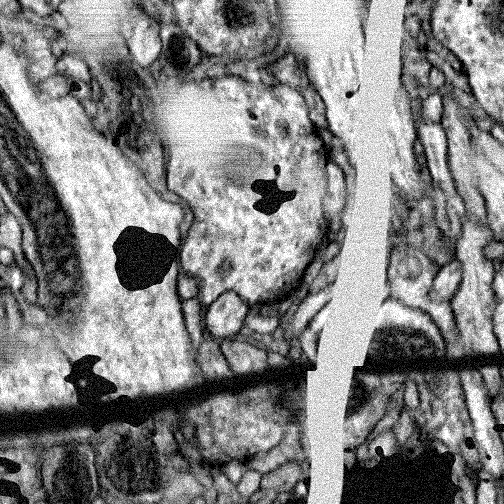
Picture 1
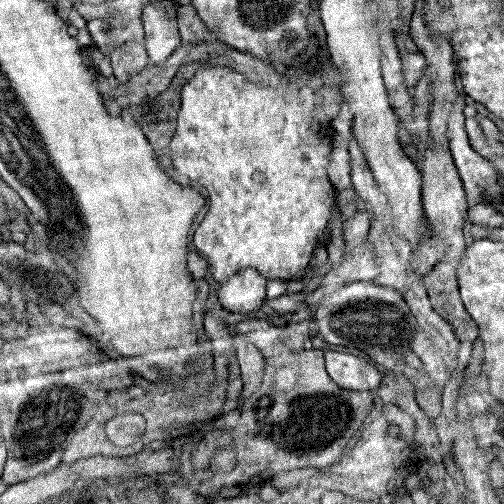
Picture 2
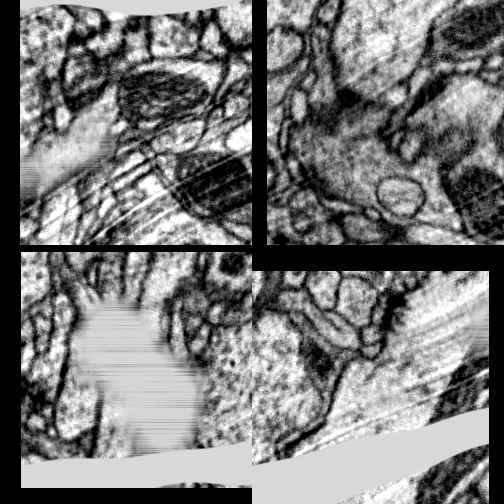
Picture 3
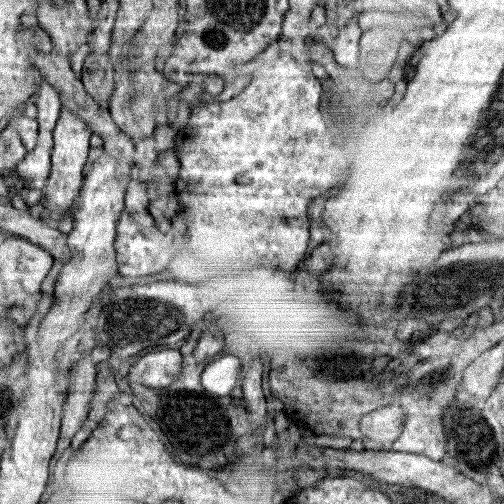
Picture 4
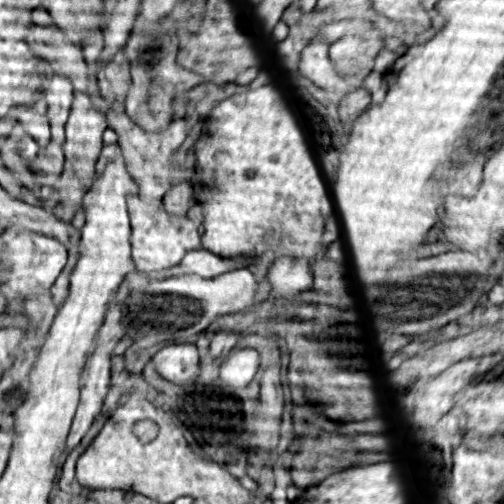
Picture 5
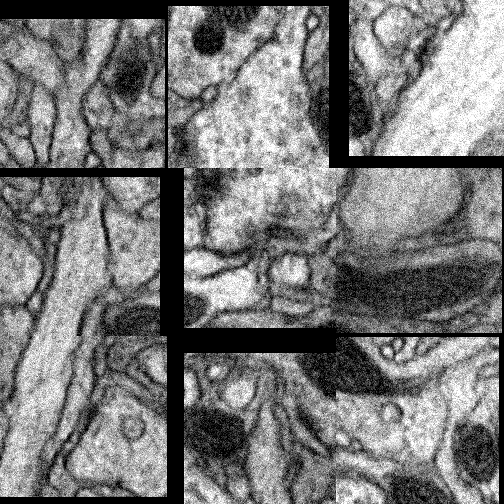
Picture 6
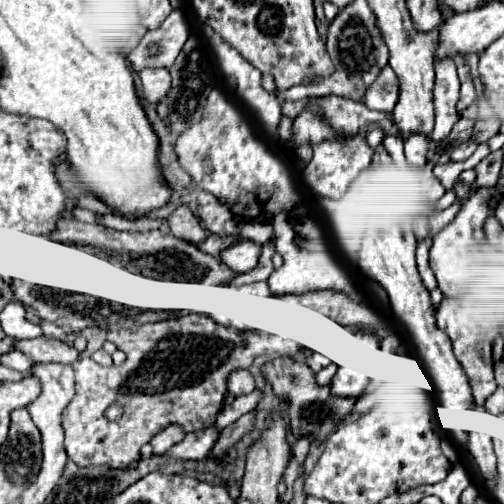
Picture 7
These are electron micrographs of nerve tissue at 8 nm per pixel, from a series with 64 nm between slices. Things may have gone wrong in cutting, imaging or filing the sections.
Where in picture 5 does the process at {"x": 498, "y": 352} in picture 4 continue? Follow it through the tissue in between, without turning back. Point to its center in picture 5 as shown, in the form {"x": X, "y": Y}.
{"x": 435, "y": 399}

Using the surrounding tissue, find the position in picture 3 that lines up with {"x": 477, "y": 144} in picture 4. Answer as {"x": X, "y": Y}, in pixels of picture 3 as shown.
{"x": 459, "y": 399}

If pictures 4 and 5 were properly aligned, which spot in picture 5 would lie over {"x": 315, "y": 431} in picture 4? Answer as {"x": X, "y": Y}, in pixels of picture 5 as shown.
{"x": 340, "y": 421}

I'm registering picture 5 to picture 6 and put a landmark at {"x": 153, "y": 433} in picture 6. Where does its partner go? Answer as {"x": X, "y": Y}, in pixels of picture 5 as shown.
{"x": 168, "y": 436}

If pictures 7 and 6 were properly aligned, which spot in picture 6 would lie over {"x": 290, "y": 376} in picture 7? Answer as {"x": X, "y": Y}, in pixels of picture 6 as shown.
{"x": 242, "y": 389}

